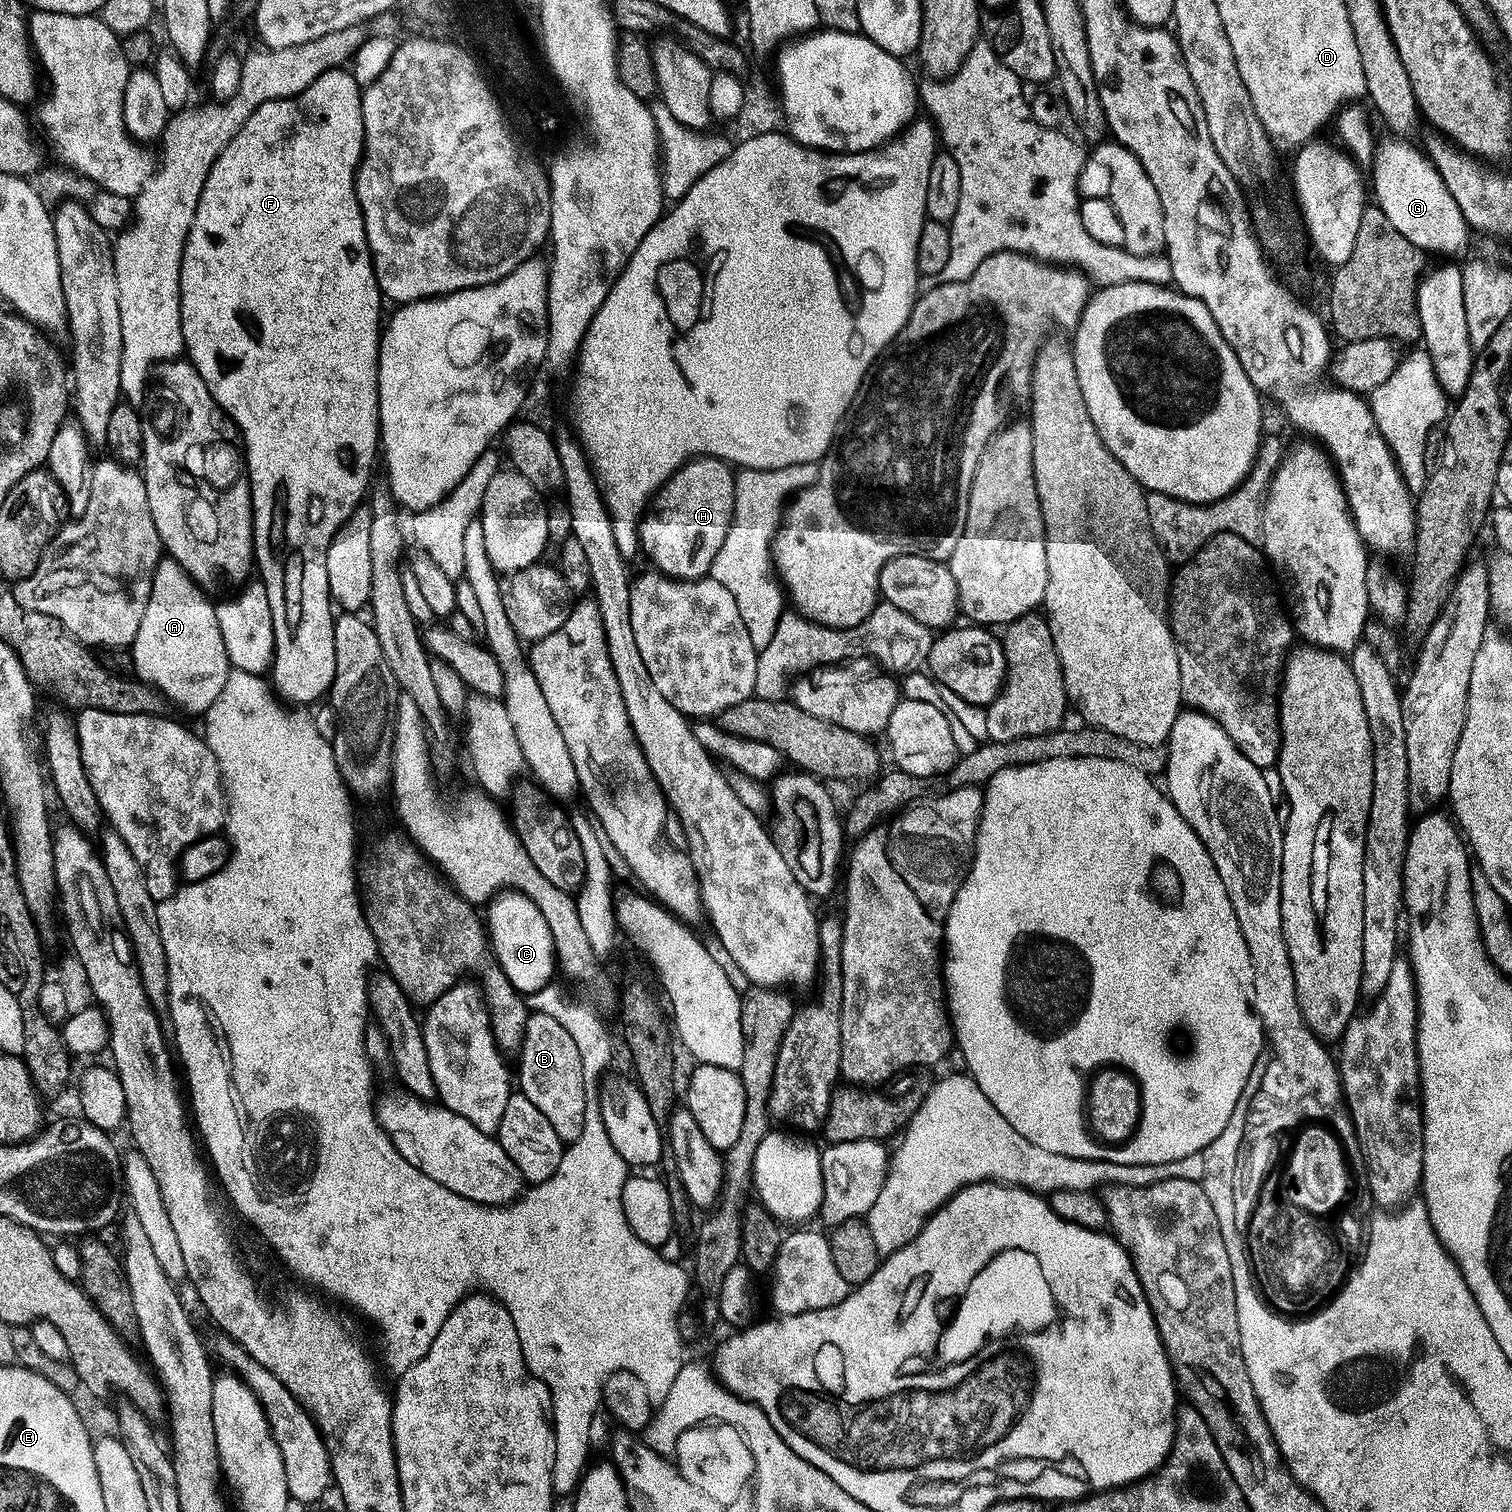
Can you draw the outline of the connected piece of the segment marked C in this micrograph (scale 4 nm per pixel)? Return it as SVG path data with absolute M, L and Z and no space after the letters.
M504 890L487 905L486 911L486 933L490 951L516 991L529 994L551 985L554 980L552 971L555 973L558 968L556 947L542 910L538 910L530 897L521 892Z

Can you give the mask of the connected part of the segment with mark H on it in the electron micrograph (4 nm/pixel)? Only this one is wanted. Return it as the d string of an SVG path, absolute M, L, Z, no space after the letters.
M714 456L693 458L684 464L671 483L663 484L640 521L640 547L652 559L655 571L674 580L698 580L712 570L714 554L732 525L736 477L733 469Z

